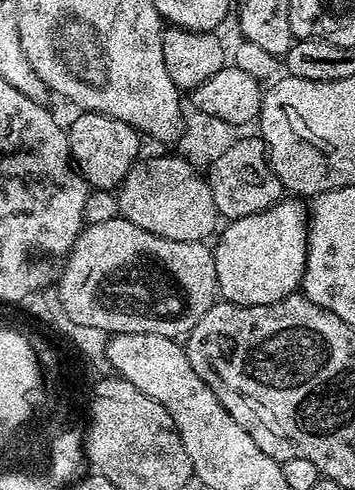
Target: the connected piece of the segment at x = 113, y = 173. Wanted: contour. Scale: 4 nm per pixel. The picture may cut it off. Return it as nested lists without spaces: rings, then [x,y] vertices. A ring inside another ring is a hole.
[[[82,111],[71,123],[68,123],[68,134],[70,156],[74,159],[74,165],[82,174],[82,178],[91,188],[104,191],[118,188],[135,163],[139,162],[139,132],[111,115]]]

